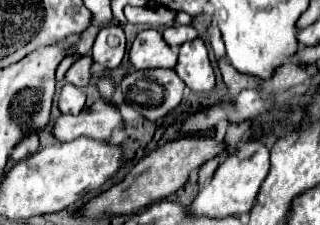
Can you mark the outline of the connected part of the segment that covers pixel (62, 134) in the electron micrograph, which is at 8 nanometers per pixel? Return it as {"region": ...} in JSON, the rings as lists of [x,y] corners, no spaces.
{"region":[[[97,100],[89,108],[81,110],[77,116],[61,114],[51,128],[51,134],[59,142],[71,142],[79,136],[89,136],[93,140],[107,140],[113,128],[119,126],[123,126],[119,108],[113,104],[105,104],[105,100]]]}

